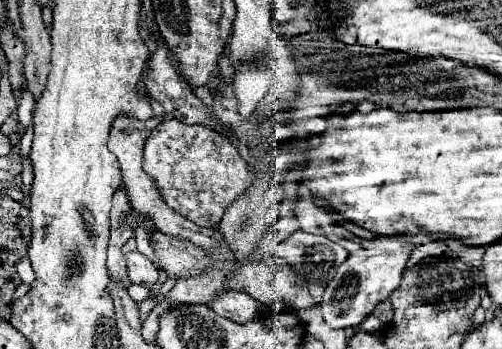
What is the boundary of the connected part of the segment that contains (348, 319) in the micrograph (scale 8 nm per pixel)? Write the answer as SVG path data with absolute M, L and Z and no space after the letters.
M315 210L315 212L317 214L311 216L311 222L301 222L299 228L313 234L323 234L329 240L341 244L349 252L349 258L337 268L337 274L325 288L321 300L323 320L331 328L357 328L365 320L365 316L373 312L375 304L387 298L399 286L401 272L405 270L407 260L413 254L415 246L411 244L409 236L375 236L371 240L359 238L339 224L325 224L323 210Z

